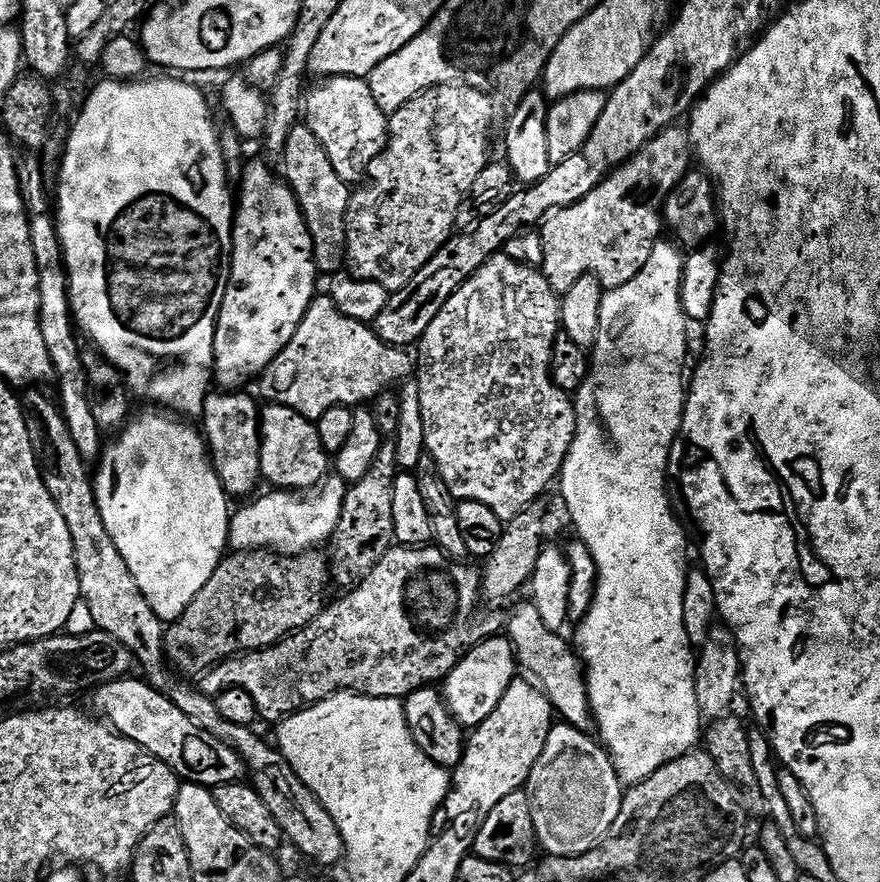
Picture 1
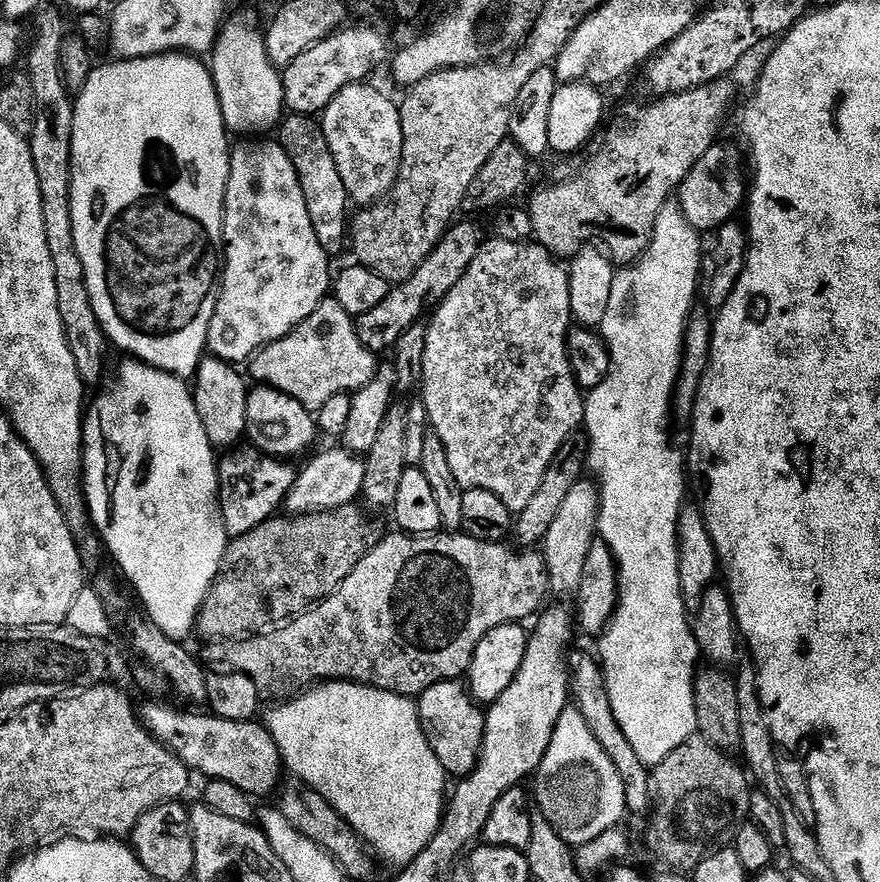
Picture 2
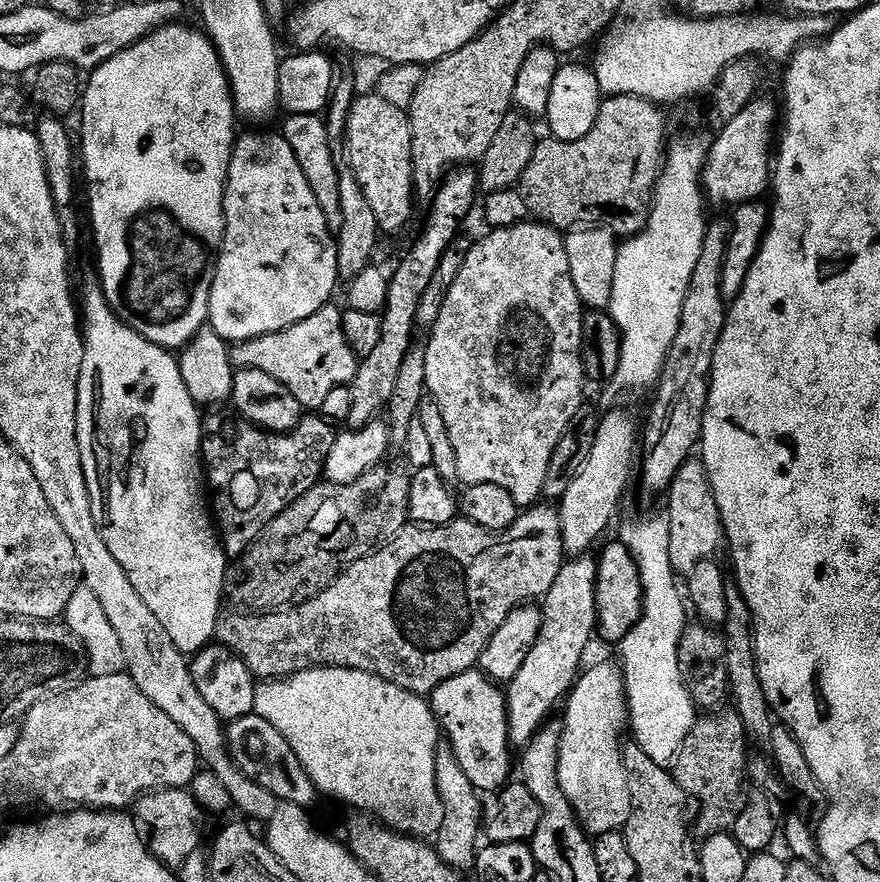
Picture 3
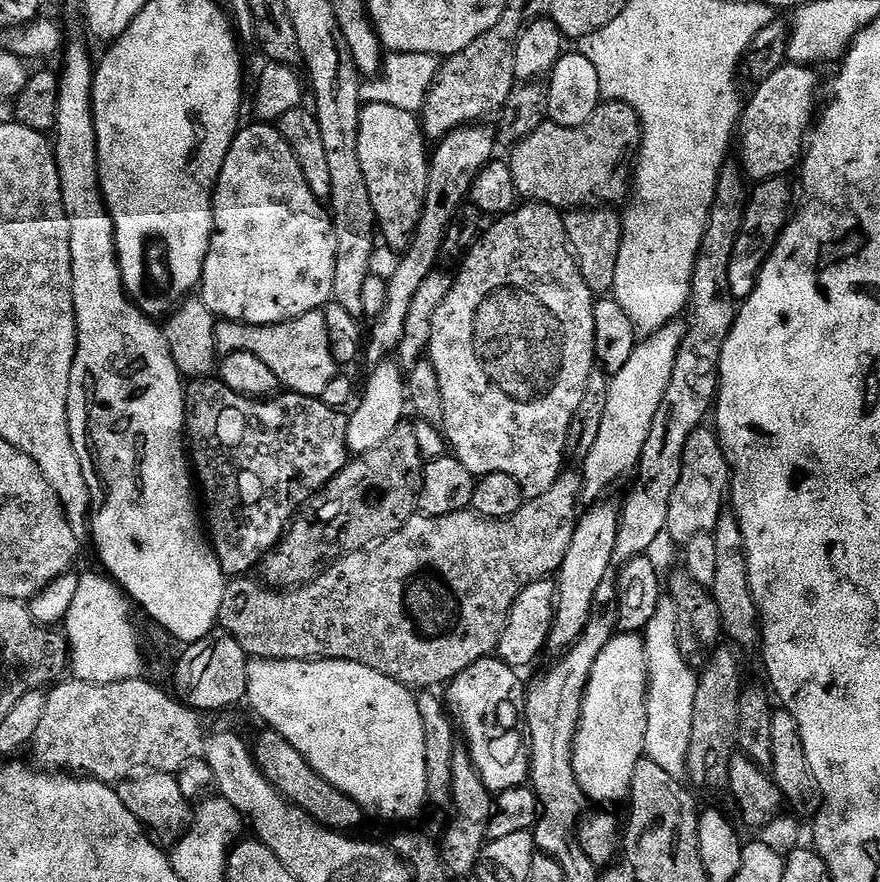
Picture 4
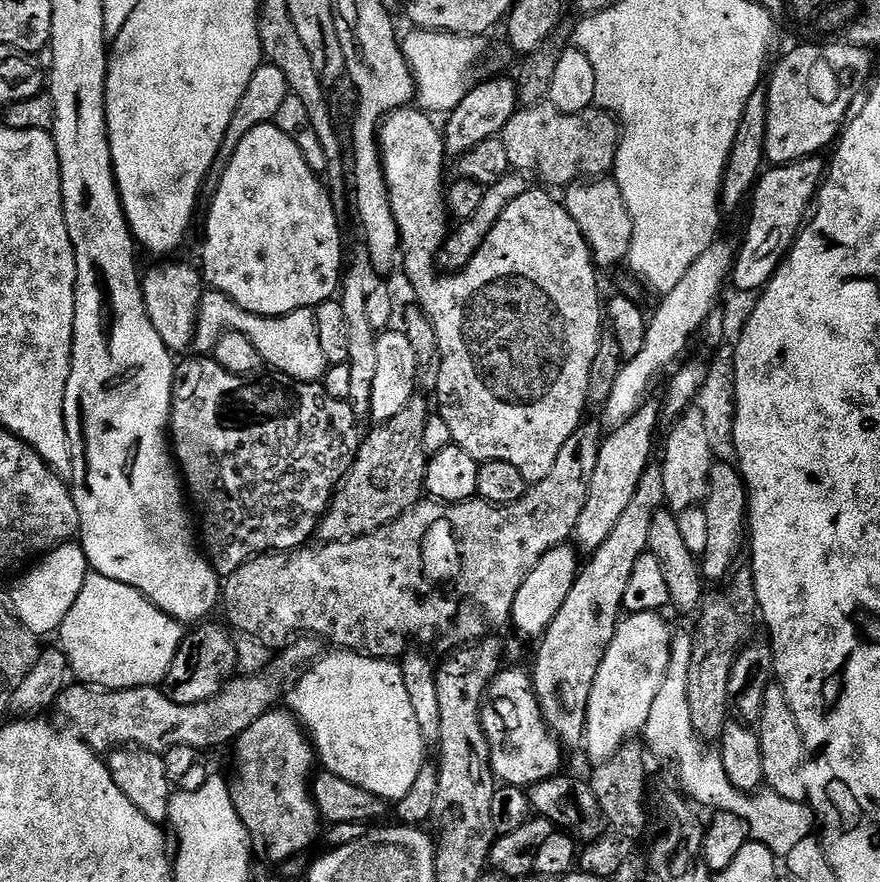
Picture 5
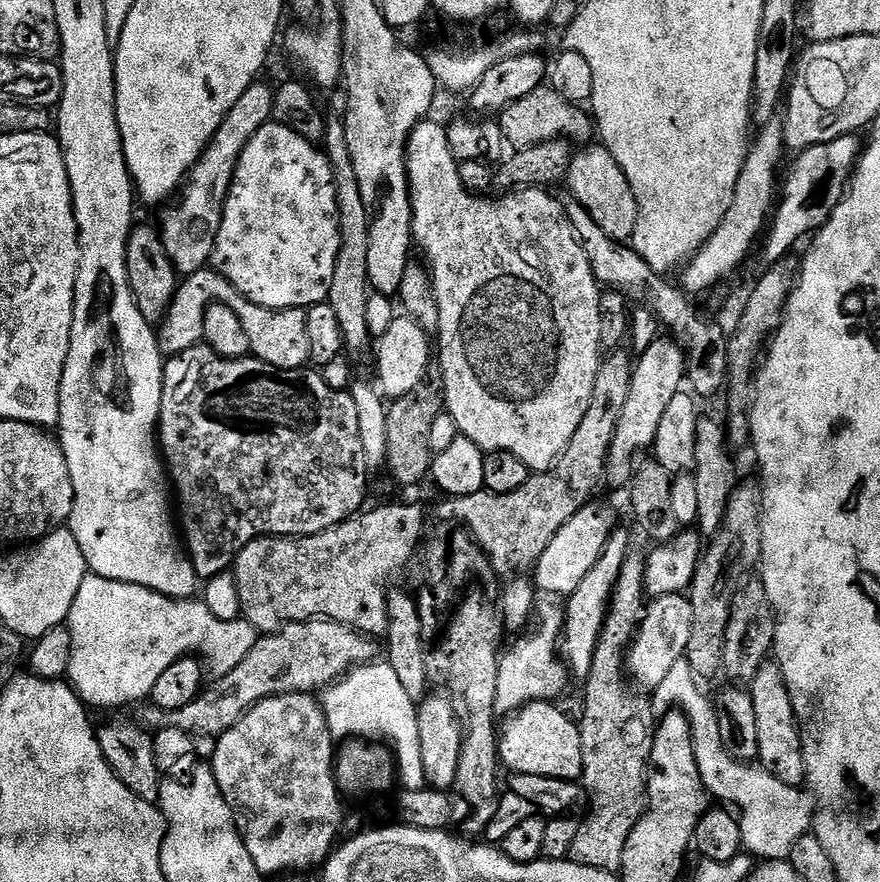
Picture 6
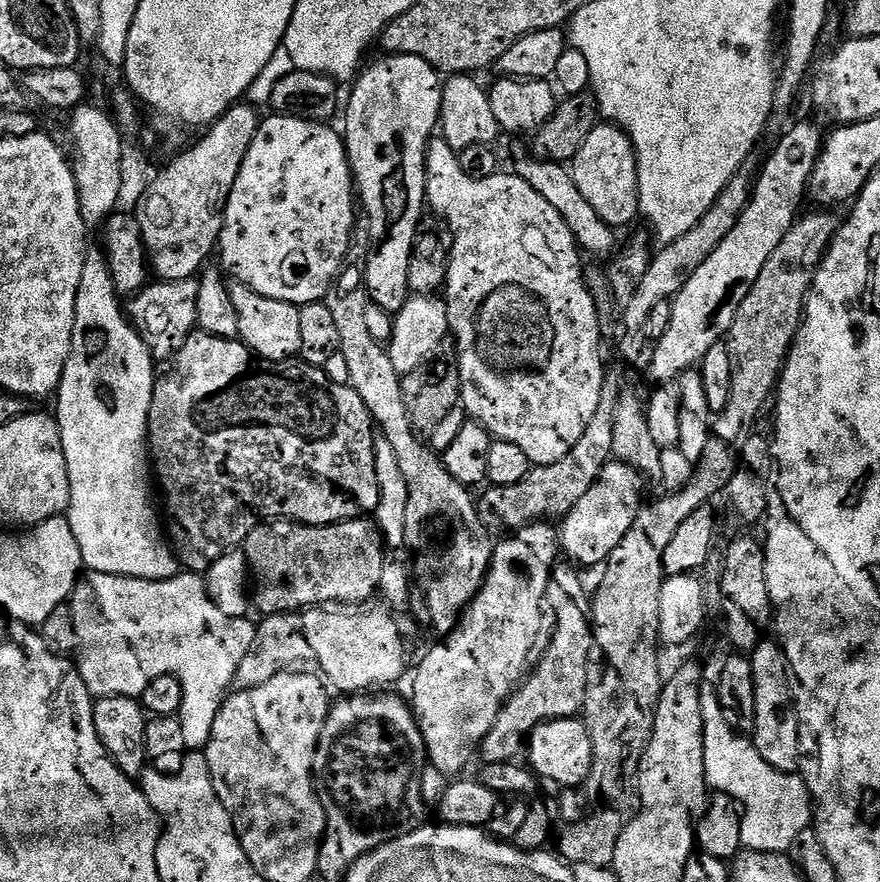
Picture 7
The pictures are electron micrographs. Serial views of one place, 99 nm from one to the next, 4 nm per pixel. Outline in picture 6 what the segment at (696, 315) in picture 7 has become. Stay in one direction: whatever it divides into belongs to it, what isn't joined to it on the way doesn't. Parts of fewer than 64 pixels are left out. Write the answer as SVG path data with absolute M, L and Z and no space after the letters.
M658 339L654 346L650 346L650 350L639 353L632 370L630 395L626 398L622 418L618 418L614 442L610 446L606 469L607 483L627 485L631 481L634 465L638 457L644 454L639 452L644 452L647 448L649 451L655 445L658 426L670 407L674 394L678 394L685 387L687 370L688 357L675 339Z

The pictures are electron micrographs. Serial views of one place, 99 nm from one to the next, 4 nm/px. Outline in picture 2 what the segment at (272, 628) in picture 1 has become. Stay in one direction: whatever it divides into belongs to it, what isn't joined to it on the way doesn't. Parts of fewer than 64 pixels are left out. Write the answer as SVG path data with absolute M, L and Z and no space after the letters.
M350 503L345 508L335 508L333 512L284 514L235 537L229 543L220 572L202 602L195 631L209 636L212 642L236 642L263 633L273 626L283 625L334 594L350 570L354 570L360 559L382 539L379 526L364 517L363 507L356 507L360 506Z

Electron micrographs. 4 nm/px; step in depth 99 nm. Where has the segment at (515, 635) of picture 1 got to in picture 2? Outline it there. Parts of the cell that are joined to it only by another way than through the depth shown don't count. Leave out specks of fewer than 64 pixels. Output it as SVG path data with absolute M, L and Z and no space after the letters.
M573 651L570 664L570 696L574 707L582 714L582 718L586 718L586 726L590 726L590 734L598 738L598 746L602 746L602 750L606 750L606 755L610 757L610 762L614 762L614 770L618 770L618 778L622 778L622 786L626 790L628 812L647 813L653 807L650 768L640 761L638 754L634 754L634 746L626 742L626 734L622 734L618 718L614 718L614 706L610 706L604 674L599 663L593 657L591 660L590 657Z

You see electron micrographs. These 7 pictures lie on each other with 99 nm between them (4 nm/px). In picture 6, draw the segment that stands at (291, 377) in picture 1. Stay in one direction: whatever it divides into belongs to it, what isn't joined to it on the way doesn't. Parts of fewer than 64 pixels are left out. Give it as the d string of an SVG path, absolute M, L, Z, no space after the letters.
M211 266L179 281L176 296L168 308L168 313L158 325L162 333L162 351L165 357L180 356L203 341L206 310L212 304L225 304L230 306L230 310L234 310L234 314L238 314L238 322L246 326L246 335L250 337L251 355L256 359L270 366L278 366L282 370L303 368L311 361L305 309L258 306L250 302L250 298L243 296L225 276L221 276Z

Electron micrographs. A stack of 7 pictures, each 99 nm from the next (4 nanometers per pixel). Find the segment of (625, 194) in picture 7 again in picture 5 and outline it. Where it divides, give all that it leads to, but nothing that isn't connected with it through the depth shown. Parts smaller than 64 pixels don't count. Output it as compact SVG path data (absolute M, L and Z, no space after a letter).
M585 178L567 185L565 192L568 193L562 196L562 203L570 218L578 222L578 230L582 230L586 238L597 269L623 265L628 259L630 242L634 238L634 222L630 218L630 210L626 210L626 198L622 198L622 190L618 190L615 179Z

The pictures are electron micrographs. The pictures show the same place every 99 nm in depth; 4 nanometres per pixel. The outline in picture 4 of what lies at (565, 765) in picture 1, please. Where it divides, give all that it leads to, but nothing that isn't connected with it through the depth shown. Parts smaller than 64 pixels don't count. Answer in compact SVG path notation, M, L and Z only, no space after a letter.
M617 634L598 654L582 702L580 725L574 738L572 765L578 786L596 804L628 800L634 766L645 755L646 702L648 701L648 659L644 637Z

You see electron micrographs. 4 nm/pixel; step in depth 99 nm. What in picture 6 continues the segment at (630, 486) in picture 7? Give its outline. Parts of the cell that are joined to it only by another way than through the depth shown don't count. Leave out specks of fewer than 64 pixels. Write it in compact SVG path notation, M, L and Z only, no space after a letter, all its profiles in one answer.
M589 502L582 510L578 510L578 514L574 514L574 518L570 518L570 522L566 522L566 526L562 526L562 530L554 534L554 538L550 538L550 546L546 546L534 565L534 584L539 591L541 588L544 594L551 594L556 598L570 597L574 590L578 590L582 578L590 574L594 562L598 562L617 524L615 514L606 505L596 503Z

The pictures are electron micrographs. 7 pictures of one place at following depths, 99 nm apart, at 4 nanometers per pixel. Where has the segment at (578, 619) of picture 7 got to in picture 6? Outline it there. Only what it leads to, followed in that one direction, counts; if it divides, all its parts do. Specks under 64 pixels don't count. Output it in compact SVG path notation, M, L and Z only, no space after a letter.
M544 598L544 601L539 601L538 604L538 616L540 612L540 621L536 624L536 629L533 630L529 636L524 636L520 641L517 642L516 645L513 646L512 649L505 651L500 658L500 665L498 666L498 690L494 694L494 710L496 711L497 717L500 718L508 718L513 714L520 711L520 709L524 708L527 704L534 703L535 700L546 700L549 702L559 701L559 696L563 694L564 691L568 688L568 680L570 681L570 673L568 671L568 665L564 663L559 651L558 651L558 641L560 638L560 633L564 631L564 610L565 605L561 603L559 599L556 598Z

